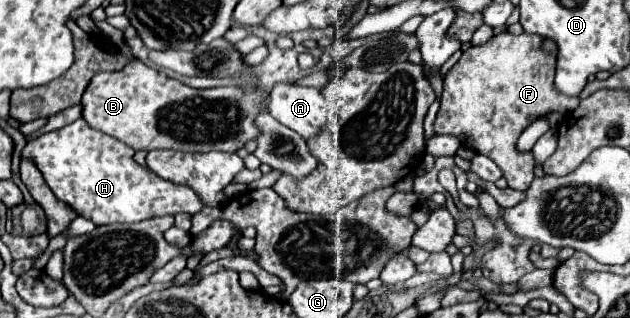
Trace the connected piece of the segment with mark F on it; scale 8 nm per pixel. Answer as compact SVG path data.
M507 31L493 35L485 45L469 47L467 51L463 51L461 59L447 71L443 81L441 109L437 113L433 129L439 135L455 135L463 147L491 157L501 167L509 187L525 191L533 181L535 159L531 151L517 149L519 135L541 115L547 115L549 111L571 113L579 105L577 97L565 97L555 91L553 77L555 77L555 57L541 51L541 35L529 35L529 33L511 35Z

